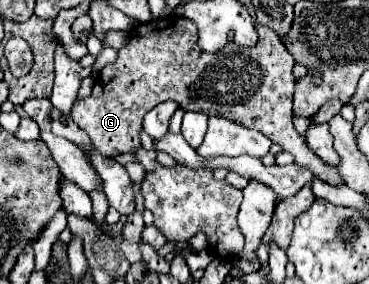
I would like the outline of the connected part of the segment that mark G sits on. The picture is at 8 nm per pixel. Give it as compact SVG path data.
M168 16L164 20L150 20L134 28L128 44L118 52L114 64L102 68L98 78L98 94L88 96L72 106L72 120L82 128L98 152L104 156L126 154L140 146L138 132L142 130L144 116L158 106L160 102L174 100L186 112L202 112L206 116L224 116L242 124L246 128L254 128L268 136L274 144L280 144L286 152L296 158L296 164L304 168L312 168L312 172L336 186L342 186L342 178L334 166L324 164L302 140L302 136L292 126L292 94L294 94L294 80L292 80L292 66L294 60L288 56L284 44L280 42L278 34L274 34L268 26L262 26L254 21L258 28L258 44L254 48L240 48L240 46L224 46L214 54L206 54L198 48L198 32L196 24L184 16Z

